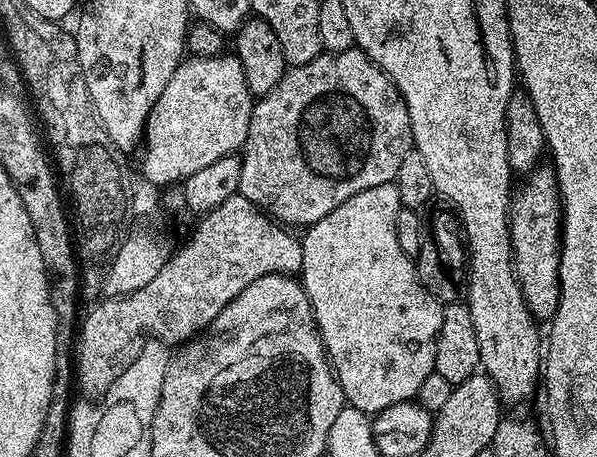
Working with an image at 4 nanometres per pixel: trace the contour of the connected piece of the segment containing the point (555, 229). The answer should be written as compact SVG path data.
M537 168L519 183L508 208L508 236L512 241L512 265L524 302L532 317L551 320L560 299L560 243L562 211L560 189L551 169Z

